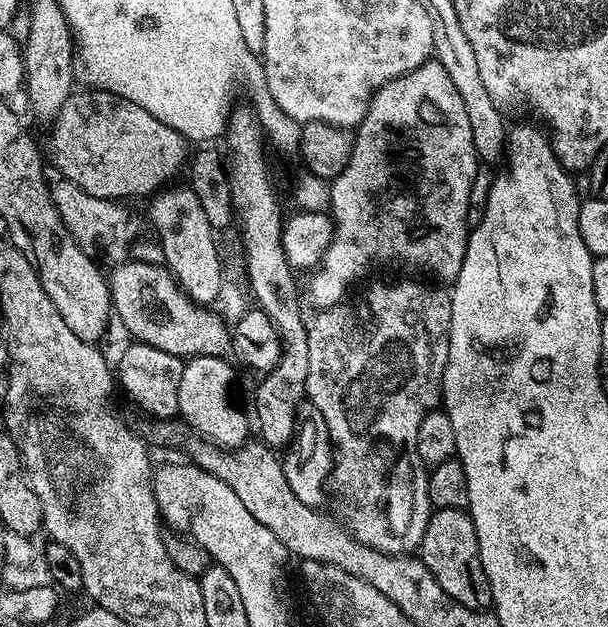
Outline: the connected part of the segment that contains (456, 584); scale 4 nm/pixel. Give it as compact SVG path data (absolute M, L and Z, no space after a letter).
M467 509L436 510L426 524L418 557L426 564L426 568L430 568L430 572L438 580L438 584L442 584L444 591L454 600L458 600L458 604L471 610L491 607L490 580L486 580L486 572L482 568L478 532Z

